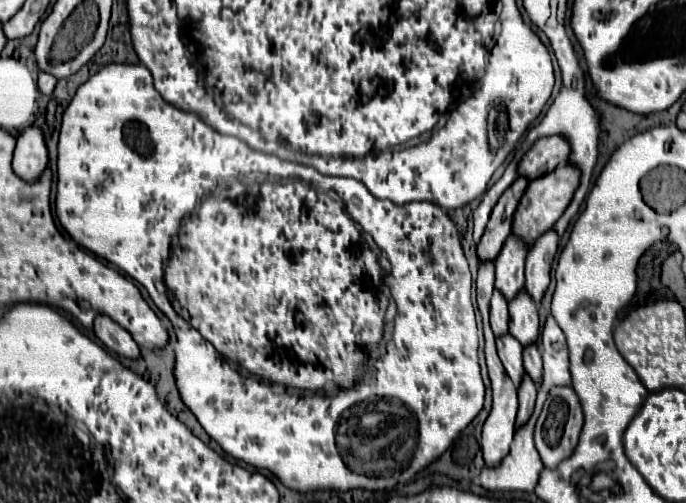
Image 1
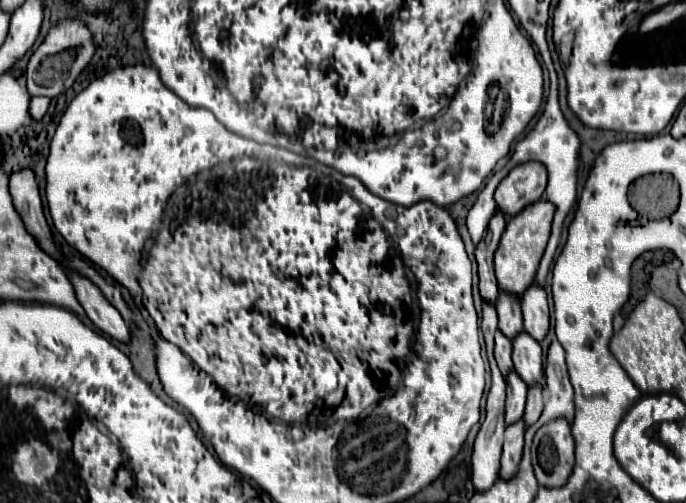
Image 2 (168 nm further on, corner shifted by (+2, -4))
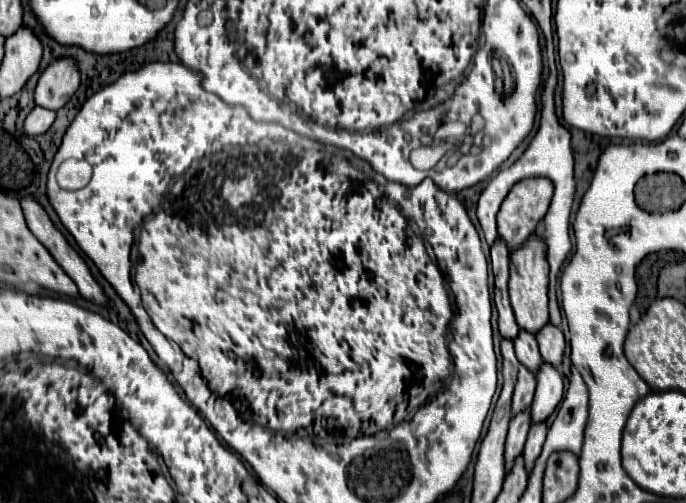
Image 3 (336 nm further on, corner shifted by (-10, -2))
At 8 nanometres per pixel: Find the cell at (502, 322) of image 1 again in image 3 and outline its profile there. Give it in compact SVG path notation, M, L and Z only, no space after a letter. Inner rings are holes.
M520 363L518 381L516 381L514 399L512 399L512 415L516 415L520 409L526 409L526 407L532 403L534 389L536 389L536 377L532 375L532 371L528 371L528 369Z

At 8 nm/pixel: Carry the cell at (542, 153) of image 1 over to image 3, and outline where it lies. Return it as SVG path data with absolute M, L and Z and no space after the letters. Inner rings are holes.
M546 177L522 179L510 189L510 193L506 195L506 199L504 199L504 203L502 203L500 211L498 211L498 233L506 241L510 251L518 249L518 245L522 245L528 239L528 235L536 231L540 219L548 211L552 195L554 195L554 183L550 179L546 179Z

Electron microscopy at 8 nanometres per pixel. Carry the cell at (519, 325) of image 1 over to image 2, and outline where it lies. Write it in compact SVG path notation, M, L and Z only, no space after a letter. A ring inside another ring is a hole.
M520 333L512 341L512 347L514 347L512 361L514 361L514 369L520 375L520 379L524 379L526 387L538 385L542 381L542 375L544 375L542 349L540 349L538 341L534 341L526 333Z

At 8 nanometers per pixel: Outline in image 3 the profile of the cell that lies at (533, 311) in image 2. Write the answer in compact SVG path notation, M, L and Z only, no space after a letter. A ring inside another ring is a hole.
M546 323L536 333L536 341L540 345L542 359L548 361L548 363L552 363L554 367L558 367L562 363L562 355L564 355L564 347L566 347L562 329L556 327L556 325L552 325L552 323Z

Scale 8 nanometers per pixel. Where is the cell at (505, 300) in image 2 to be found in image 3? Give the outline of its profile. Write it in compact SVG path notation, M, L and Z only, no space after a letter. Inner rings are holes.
M520 329L520 333L514 339L514 349L516 349L518 361L522 361L532 373L536 373L542 363L542 355L538 351L536 337L532 333L528 333L526 329Z

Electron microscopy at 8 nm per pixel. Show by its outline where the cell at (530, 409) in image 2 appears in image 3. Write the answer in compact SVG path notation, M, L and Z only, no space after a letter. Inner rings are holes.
M540 421L540 423L532 423L530 427L530 433L528 433L528 441L524 445L524 459L526 459L526 469L530 471L536 457L540 455L540 449L544 445L544 439L546 439L546 421Z

